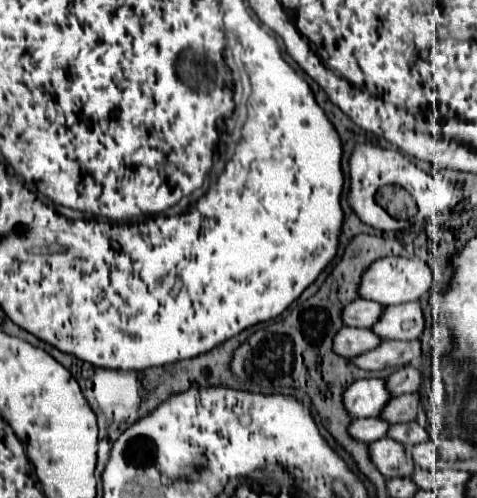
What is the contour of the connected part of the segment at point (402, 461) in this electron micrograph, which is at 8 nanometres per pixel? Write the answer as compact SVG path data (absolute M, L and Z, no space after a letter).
M391 438L369 444L369 458L385 478L407 478L415 470L411 460L403 456L403 444L395 444Z

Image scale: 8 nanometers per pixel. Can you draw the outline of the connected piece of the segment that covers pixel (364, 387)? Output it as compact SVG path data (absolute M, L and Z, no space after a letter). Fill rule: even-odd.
M381 378L357 380L343 392L343 406L351 418L371 418L379 416L389 398Z

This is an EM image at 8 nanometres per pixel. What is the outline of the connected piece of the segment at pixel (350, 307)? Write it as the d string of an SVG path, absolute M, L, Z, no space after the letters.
M353 300L343 308L341 320L345 326L371 328L371 324L375 324L379 318L379 312L383 312L381 304L371 304L369 300Z

